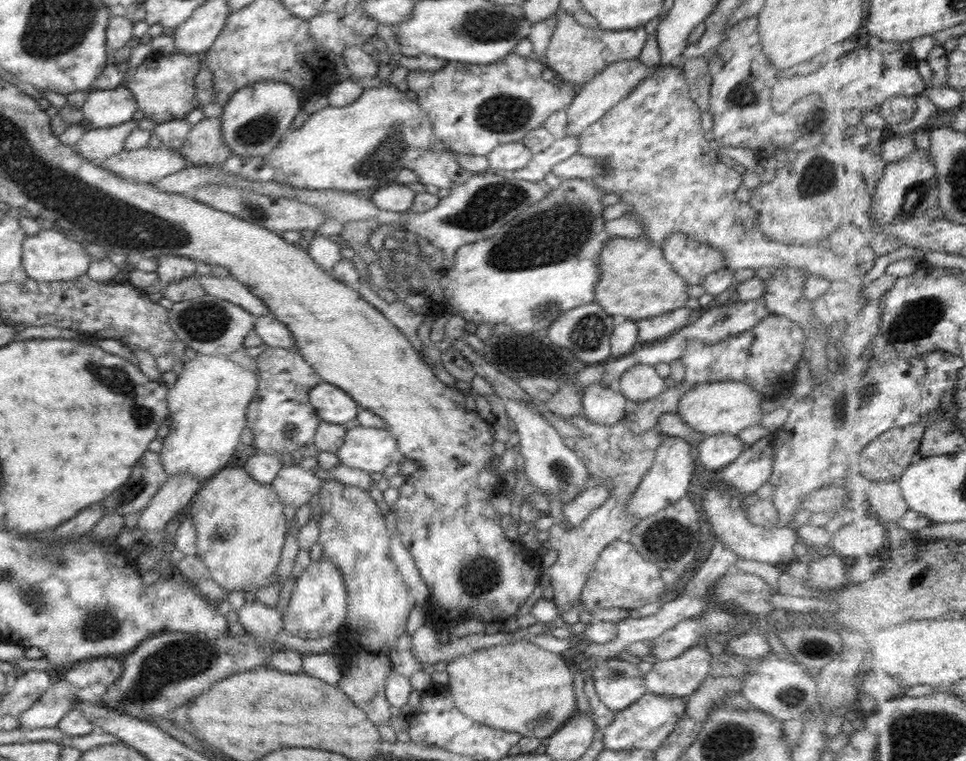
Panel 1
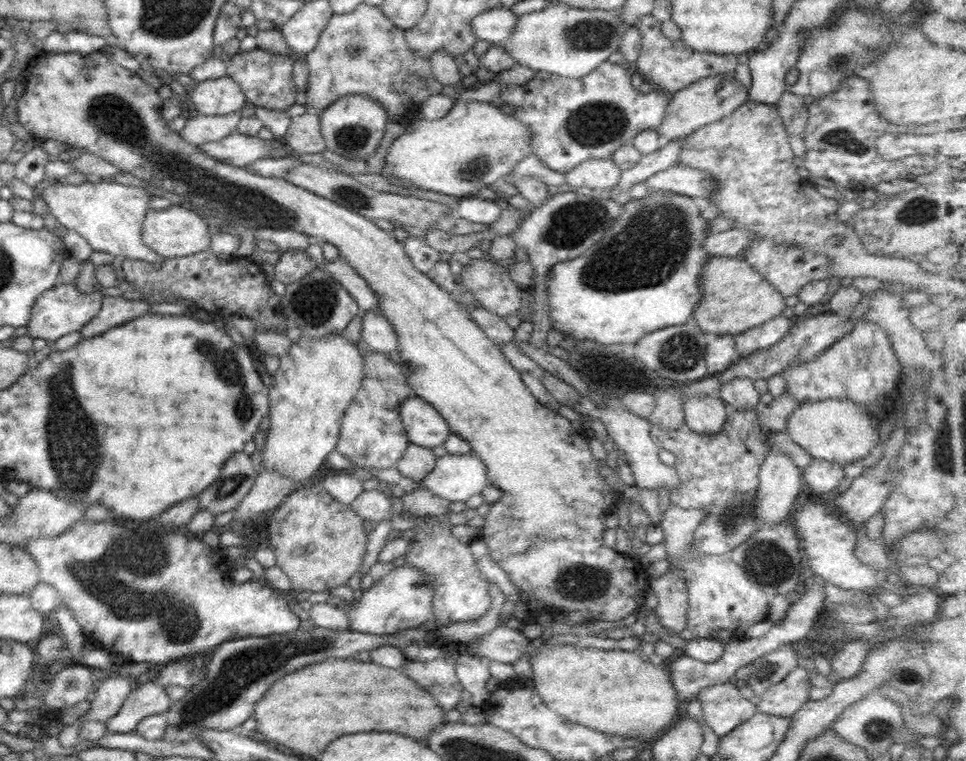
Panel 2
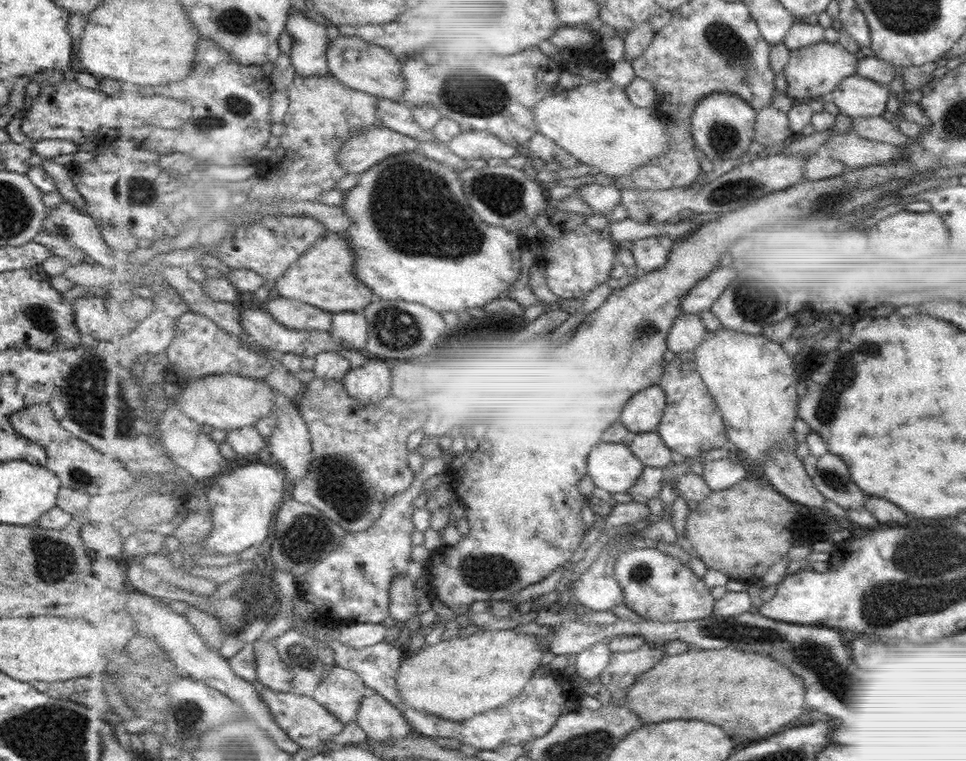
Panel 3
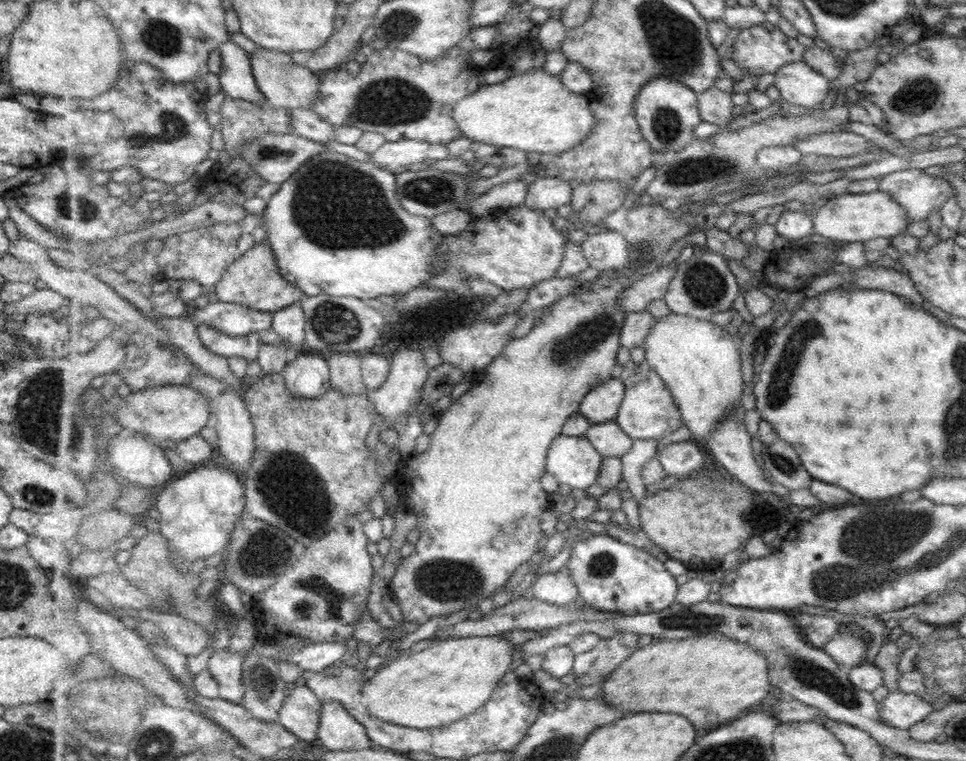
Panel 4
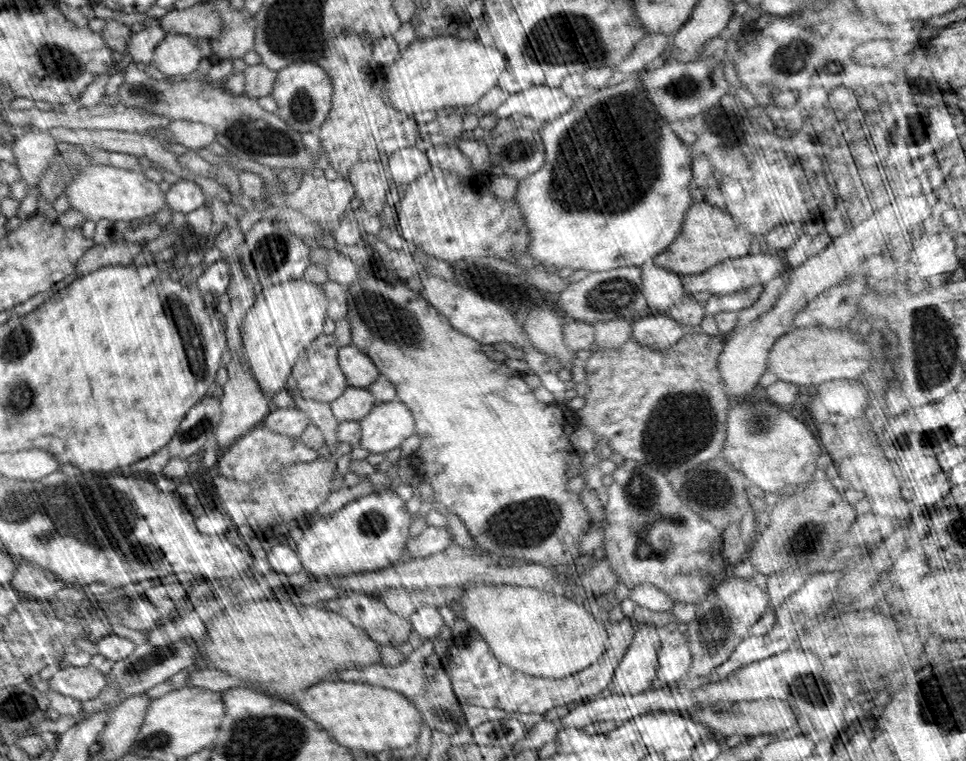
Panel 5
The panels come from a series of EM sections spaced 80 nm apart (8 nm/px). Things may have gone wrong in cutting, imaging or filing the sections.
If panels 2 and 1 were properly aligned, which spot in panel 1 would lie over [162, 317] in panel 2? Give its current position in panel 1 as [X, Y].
[43, 337]

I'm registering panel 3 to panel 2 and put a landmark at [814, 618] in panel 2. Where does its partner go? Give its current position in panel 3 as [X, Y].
[251, 592]

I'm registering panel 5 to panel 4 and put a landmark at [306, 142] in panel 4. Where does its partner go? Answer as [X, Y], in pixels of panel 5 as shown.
[638, 79]

